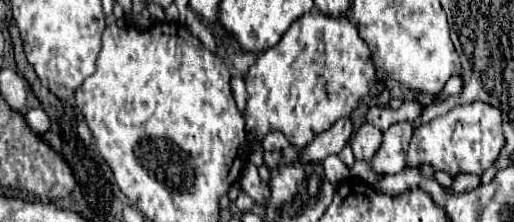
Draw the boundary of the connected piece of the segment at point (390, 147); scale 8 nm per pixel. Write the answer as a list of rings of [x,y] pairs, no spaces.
[[[409,121],[391,125],[389,133],[383,135],[381,149],[377,151],[377,155],[371,161],[373,171],[383,173],[383,175],[395,175],[405,169],[411,129],[413,129],[413,123],[409,123]]]

